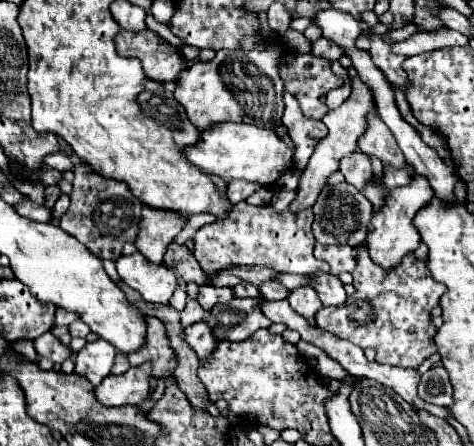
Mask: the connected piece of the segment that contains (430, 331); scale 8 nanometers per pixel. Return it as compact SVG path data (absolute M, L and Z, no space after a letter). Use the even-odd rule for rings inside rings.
M358 245L358 263L352 273L356 293L340 307L320 309L316 315L318 327L362 349L376 349L378 363L416 369L424 359L436 353L436 327L432 325L430 313L438 305L438 299L446 293L446 285L432 279L426 261L428 257L418 259L410 253L394 271L382 271L382 267L376 267L376 263L368 257L368 247Z

